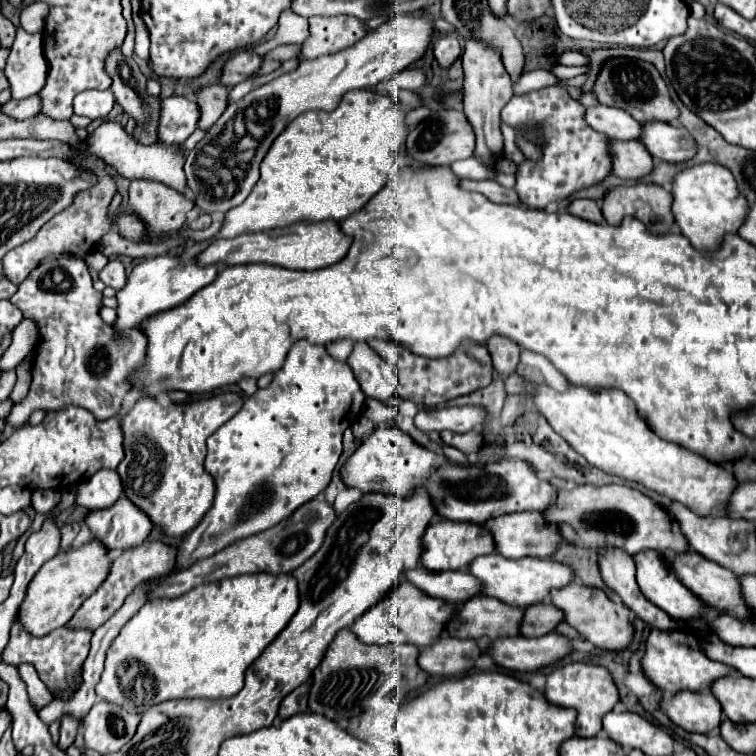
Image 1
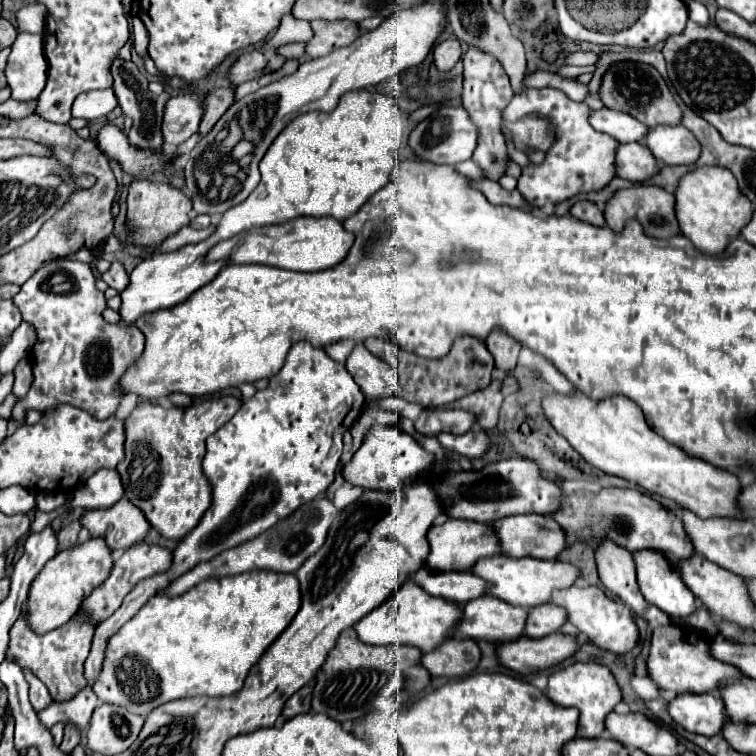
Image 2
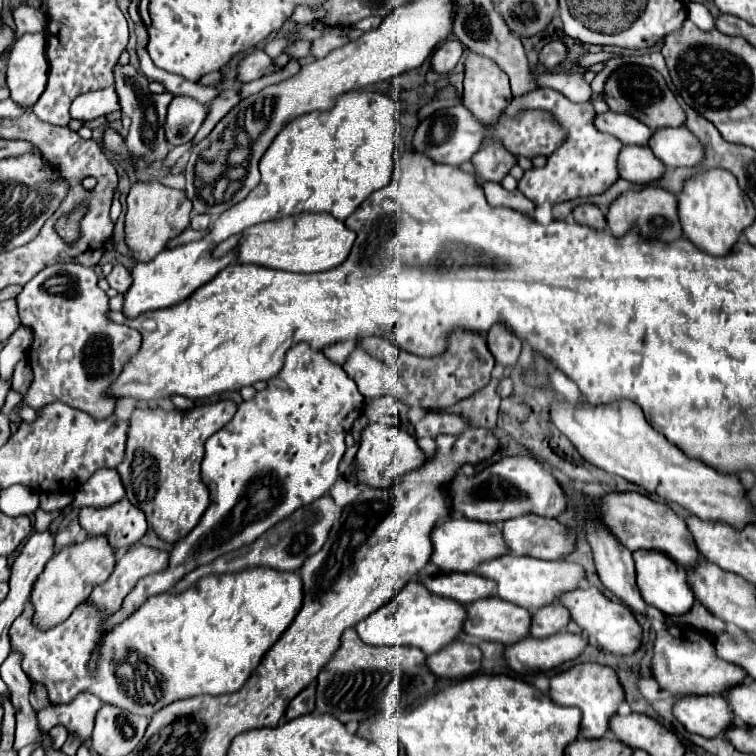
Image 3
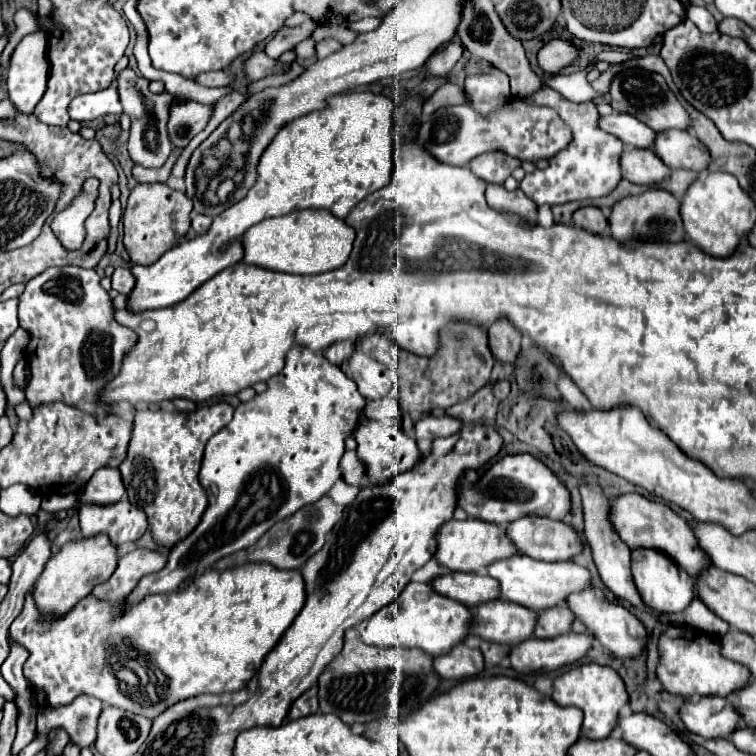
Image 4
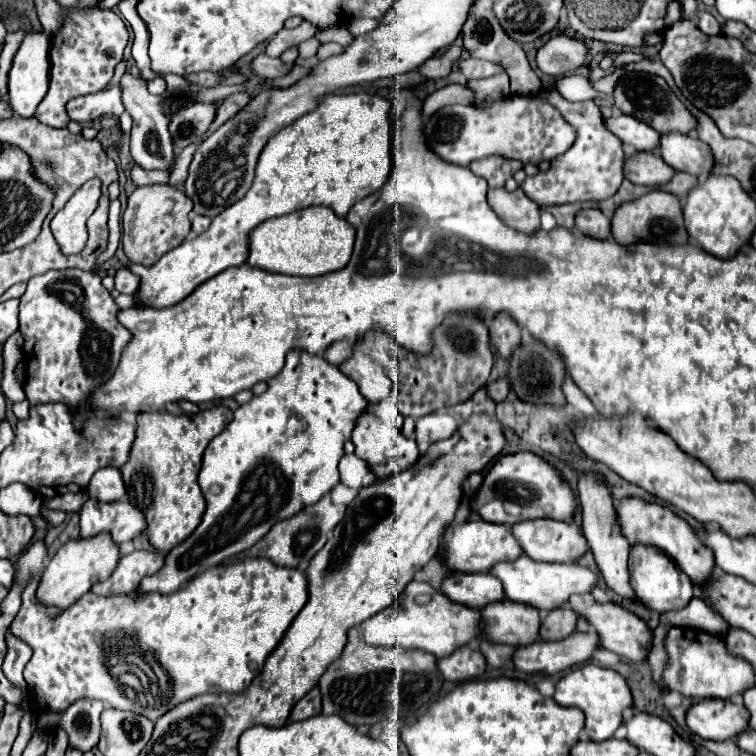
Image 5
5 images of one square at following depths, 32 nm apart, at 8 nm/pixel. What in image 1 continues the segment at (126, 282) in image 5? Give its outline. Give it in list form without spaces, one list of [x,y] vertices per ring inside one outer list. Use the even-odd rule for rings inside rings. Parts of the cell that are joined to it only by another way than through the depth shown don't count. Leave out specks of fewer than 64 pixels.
[[[110,260],[108,266],[100,272],[100,280],[106,284],[106,286],[112,286],[112,288],[124,288],[126,284],[126,272],[124,272],[124,264],[120,260]]]

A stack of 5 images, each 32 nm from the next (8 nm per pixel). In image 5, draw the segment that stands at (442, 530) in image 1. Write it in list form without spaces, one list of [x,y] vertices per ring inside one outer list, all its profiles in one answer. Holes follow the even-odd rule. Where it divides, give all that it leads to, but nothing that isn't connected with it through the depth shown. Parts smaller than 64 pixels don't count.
[[[480,518],[448,526],[442,544],[446,546],[446,564],[456,572],[486,572],[488,568],[492,568],[492,564],[504,560],[516,560],[520,554],[524,554],[524,550],[516,544],[510,526],[492,524]]]

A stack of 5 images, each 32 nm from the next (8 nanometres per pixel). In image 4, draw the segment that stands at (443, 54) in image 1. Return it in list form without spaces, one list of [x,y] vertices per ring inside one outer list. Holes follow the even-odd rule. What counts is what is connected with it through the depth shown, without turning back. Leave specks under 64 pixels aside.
[[[450,42],[446,48],[438,50],[436,56],[432,56],[426,62],[426,72],[432,76],[448,76],[448,72],[454,68],[454,64],[460,60],[462,56],[462,46],[456,46],[454,42]]]

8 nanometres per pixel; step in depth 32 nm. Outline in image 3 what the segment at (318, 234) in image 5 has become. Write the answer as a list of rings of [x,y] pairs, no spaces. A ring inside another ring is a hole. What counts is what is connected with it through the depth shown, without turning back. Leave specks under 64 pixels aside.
[[[318,212],[318,214],[292,214],[274,222],[262,222],[258,226],[252,226],[240,236],[224,240],[214,250],[214,254],[224,256],[228,250],[238,248],[240,250],[238,260],[242,264],[258,264],[298,274],[314,274],[314,272],[332,270],[338,264],[342,264],[348,258],[352,244],[354,244],[354,232],[346,228],[344,222],[336,220],[332,214]]]

